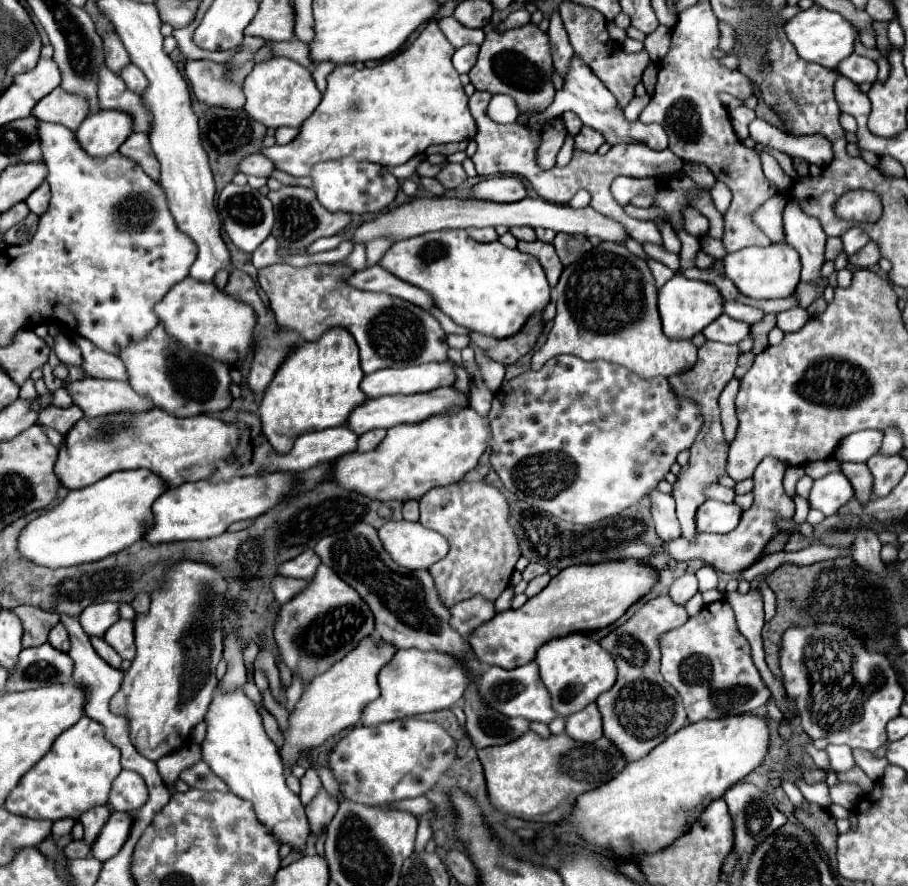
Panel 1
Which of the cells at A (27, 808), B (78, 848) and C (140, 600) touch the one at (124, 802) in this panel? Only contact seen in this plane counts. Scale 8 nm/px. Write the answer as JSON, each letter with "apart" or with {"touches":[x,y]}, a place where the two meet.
{"A":{"touches":[111,785]},"B":"apart","C":"apart"}

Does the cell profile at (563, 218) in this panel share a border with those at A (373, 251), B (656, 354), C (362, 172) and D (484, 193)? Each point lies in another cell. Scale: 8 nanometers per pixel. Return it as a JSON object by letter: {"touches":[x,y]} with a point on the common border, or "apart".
{"A":{"touches":[380,237]},"B":{"touches":[613,241]},"C":{"touches":[381,211]},"D":{"touches":[496,202]}}

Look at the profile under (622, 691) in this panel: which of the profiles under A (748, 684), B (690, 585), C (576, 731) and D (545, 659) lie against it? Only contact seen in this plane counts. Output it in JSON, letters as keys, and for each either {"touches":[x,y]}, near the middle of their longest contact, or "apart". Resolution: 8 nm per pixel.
{"A":{"touches":[663,675]},"B":{"touches":[673,600]},"C":{"touches":[601,717]},"D":{"touches":[616,667]}}

